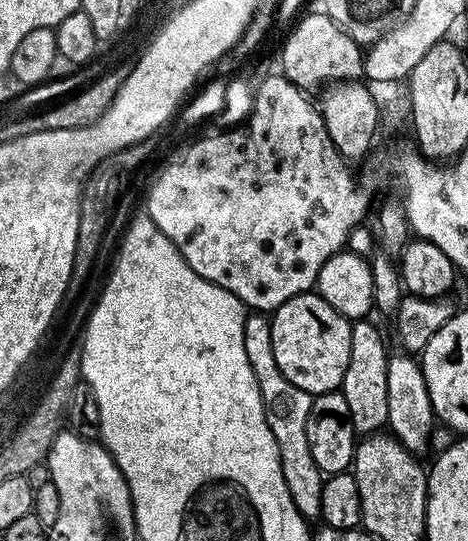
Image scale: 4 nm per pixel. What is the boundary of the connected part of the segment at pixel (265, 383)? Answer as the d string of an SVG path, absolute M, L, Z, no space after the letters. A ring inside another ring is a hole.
M247 314L244 321L244 353L248 353L248 365L252 365L252 373L256 373L264 417L268 421L268 429L272 429L272 437L276 437L276 449L280 449L284 485L288 485L288 493L303 519L317 520L322 514L320 497L324 476L316 461L312 461L312 449L308 449L308 413L312 409L314 396L297 385L292 385L292 381L288 381L288 377L280 373L280 365L276 365L276 353L272 353L270 320L265 314Z

